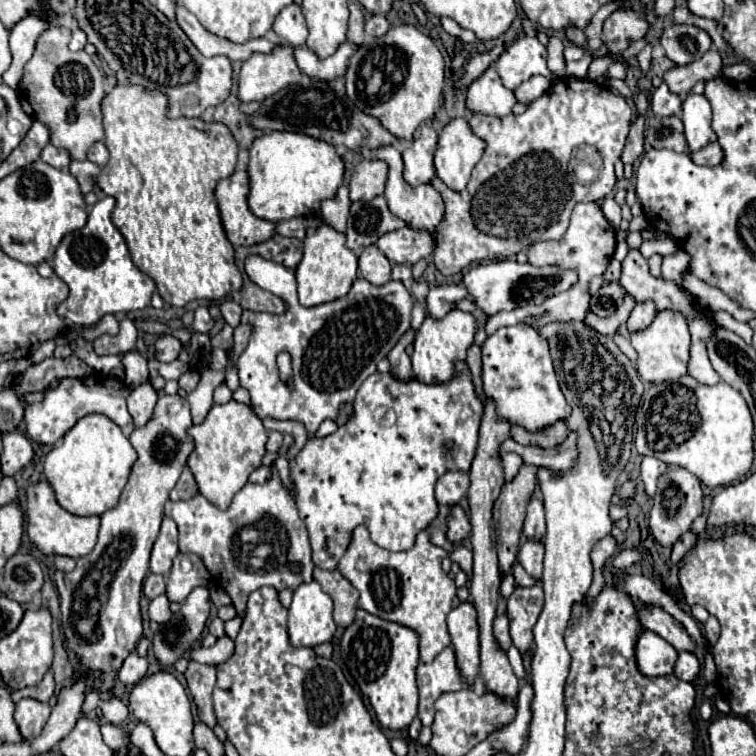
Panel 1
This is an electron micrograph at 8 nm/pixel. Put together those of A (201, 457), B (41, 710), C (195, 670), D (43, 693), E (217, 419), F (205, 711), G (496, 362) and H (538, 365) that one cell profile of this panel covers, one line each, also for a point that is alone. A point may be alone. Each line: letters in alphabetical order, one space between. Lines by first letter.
A E
B
C F
D
G H

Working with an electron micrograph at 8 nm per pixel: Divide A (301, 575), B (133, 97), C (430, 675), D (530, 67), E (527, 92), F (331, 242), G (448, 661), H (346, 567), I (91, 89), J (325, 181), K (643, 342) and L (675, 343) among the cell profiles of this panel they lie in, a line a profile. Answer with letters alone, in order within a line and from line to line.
A
B
C G
D
E
F
H
I
J
K L

